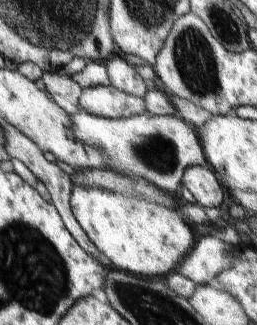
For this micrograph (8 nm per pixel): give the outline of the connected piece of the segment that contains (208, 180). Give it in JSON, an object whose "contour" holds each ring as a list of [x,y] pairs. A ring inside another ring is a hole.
{"contour":[[[207,165],[187,167],[183,171],[181,183],[193,195],[195,205],[215,207],[215,209],[221,205],[221,199],[223,199],[221,183],[215,179],[215,173],[211,173]]]}

